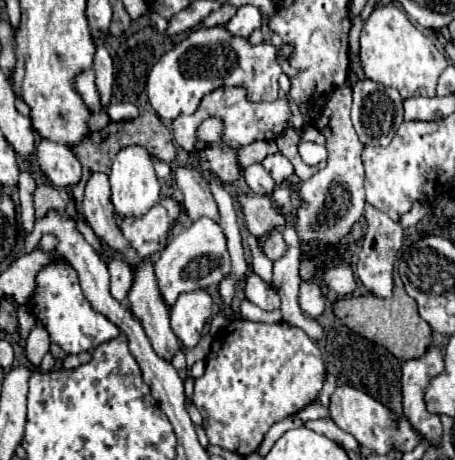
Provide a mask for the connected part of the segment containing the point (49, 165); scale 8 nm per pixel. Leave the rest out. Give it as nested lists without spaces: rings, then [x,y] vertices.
[[[42,139],[36,151],[36,163],[46,179],[58,187],[74,187],[82,177],[82,165],[70,145]]]

